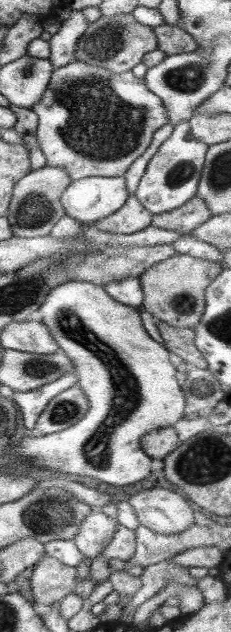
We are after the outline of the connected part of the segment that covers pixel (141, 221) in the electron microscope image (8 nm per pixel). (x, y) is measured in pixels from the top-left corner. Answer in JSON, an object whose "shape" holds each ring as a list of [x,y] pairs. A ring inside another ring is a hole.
{"shape":[[[131,195],[118,211],[98,219],[92,226],[102,232],[128,235],[151,226],[152,216],[153,213],[150,213],[135,195]]]}

